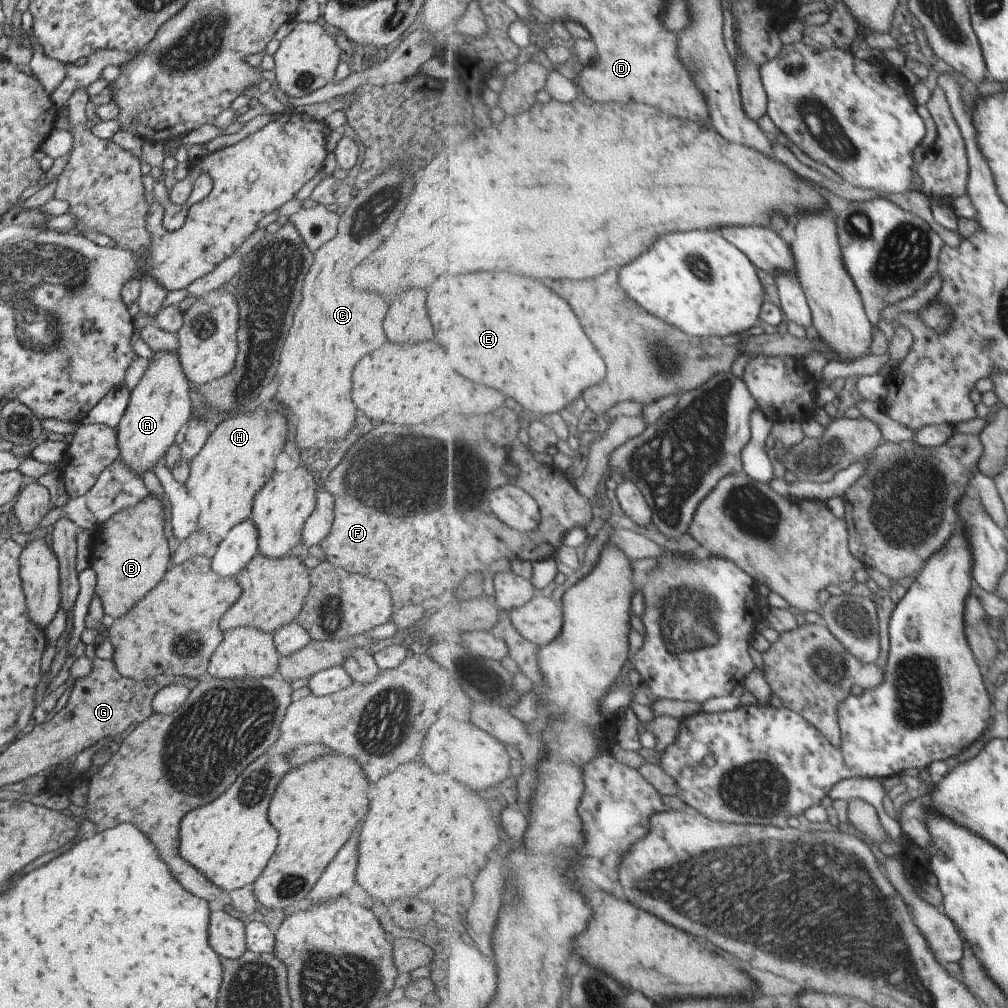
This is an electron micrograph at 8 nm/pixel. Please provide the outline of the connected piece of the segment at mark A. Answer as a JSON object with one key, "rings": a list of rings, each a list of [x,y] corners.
{"rings":[[[158,350],[147,360],[147,368],[128,394],[128,401],[118,422],[116,444],[119,458],[141,478],[141,473],[151,467],[167,446],[174,443],[177,430],[189,418],[192,405],[189,403],[190,385],[182,373],[178,355],[171,351]]]}

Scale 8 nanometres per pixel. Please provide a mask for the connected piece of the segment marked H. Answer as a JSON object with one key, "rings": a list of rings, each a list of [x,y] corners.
{"rings":[[[261,412],[231,413],[206,436],[200,451],[188,462],[189,473],[184,485],[200,512],[197,530],[183,539],[191,544],[191,556],[212,557],[216,550],[213,542],[221,538],[229,526],[249,518],[254,494],[274,473],[275,458],[282,452],[287,436],[285,418],[279,412]]]}

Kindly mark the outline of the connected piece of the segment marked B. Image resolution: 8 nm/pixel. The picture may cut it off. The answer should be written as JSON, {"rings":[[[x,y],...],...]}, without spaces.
{"rings":[[[152,493],[133,506],[114,512],[93,528],[89,567],[95,573],[94,593],[99,598],[103,614],[118,619],[137,598],[141,598],[167,570],[167,540],[163,535],[163,505]]]}

